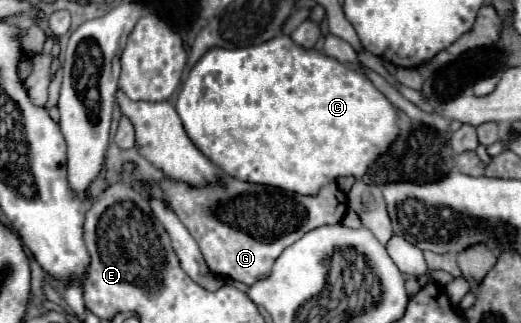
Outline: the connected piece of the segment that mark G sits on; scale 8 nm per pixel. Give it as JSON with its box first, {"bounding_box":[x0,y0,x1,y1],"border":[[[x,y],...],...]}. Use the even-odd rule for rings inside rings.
{"bounding_box":[161,175,347,285],"border":[[[229,175],[223,177],[221,185],[209,185],[205,189],[171,179],[161,181],[161,187],[175,215],[199,243],[209,269],[219,277],[229,277],[247,285],[269,277],[281,251],[307,231],[339,223],[347,213],[347,195],[337,183],[327,183],[317,195],[299,195],[277,187],[253,185]]]}

